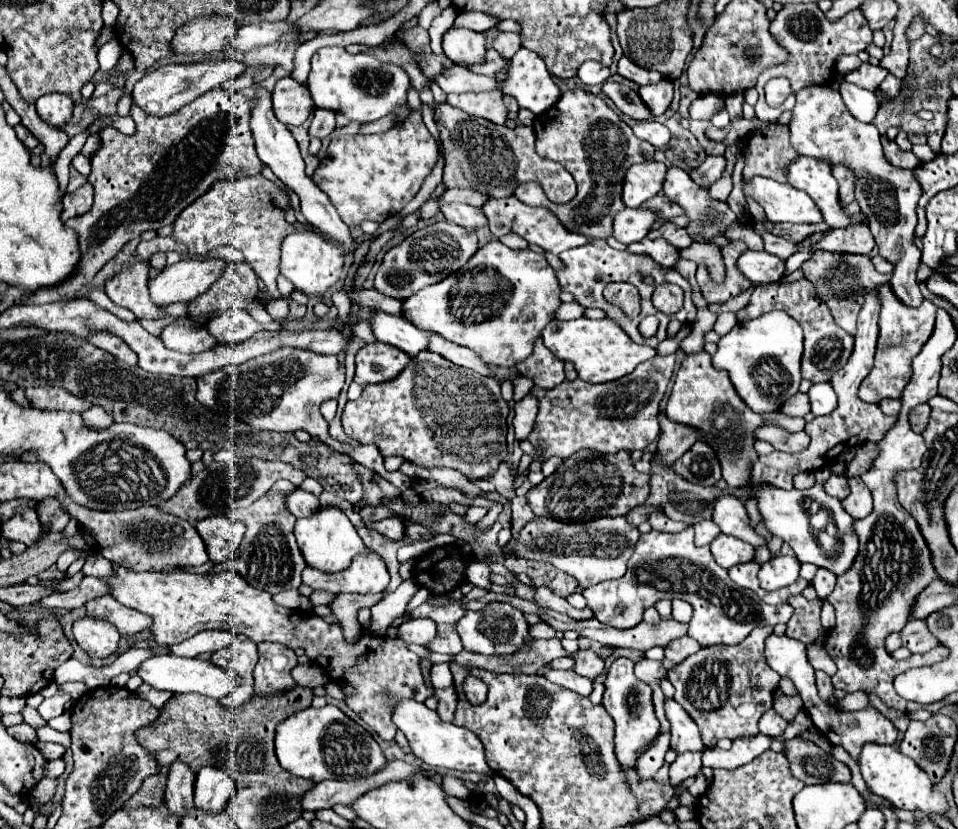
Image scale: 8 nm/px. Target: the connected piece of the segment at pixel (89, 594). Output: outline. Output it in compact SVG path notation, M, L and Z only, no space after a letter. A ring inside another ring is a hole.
M85 577L81 581L81 585L75 587L73 591L69 591L69 593L53 593L53 595L41 599L39 603L45 605L45 607L77 609L77 607L83 607L87 601L97 599L101 595L109 595L109 593L111 593L109 583L105 583L101 579L95 579L95 577Z

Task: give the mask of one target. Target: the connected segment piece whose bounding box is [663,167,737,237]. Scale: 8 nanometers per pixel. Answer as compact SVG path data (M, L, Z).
M679 167L667 169L663 193L671 201L685 207L685 215L689 217L689 225L685 229L689 229L689 235L723 235L727 227L737 221L737 215L729 209L727 203L711 199L709 193L703 187L695 185L689 173L681 171Z

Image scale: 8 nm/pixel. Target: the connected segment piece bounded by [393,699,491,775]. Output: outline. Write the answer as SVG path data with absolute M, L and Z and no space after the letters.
M411 699L401 701L395 707L395 723L397 727L405 733L413 753L427 765L431 767L443 767L443 769L453 769L453 771L475 771L481 775L491 775L489 765L485 763L485 749L481 747L481 741L477 735L469 733L467 729L461 729L453 723L445 723L439 719L439 715L431 709L427 709L423 703L413 703Z

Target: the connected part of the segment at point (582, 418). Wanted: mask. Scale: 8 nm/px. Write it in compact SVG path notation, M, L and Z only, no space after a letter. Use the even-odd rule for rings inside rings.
M657 355L641 363L633 371L633 375L617 379L617 383L593 387L591 383L585 383L581 379L565 379L553 391L541 391L539 387L533 387L533 393L539 397L541 403L537 423L529 435L529 441L545 449L545 459L549 459L551 455L569 457L579 449L591 449L597 453L647 449L659 435L659 403L667 391L673 369L675 355Z

